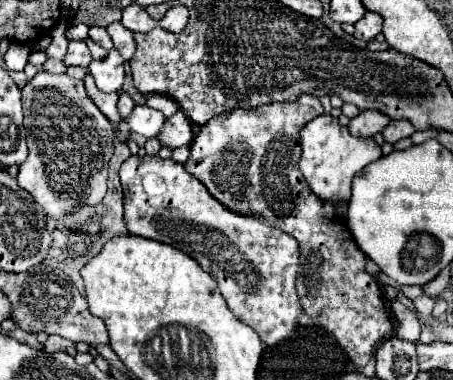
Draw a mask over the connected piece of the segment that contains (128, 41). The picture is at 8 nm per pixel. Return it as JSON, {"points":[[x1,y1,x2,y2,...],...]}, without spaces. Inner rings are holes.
{"points":[[112,22,108,28,108,34,114,40,114,48,122,54,124,60,130,60,134,50,136,50,136,42,134,42,134,34,122,26,122,22]]}

